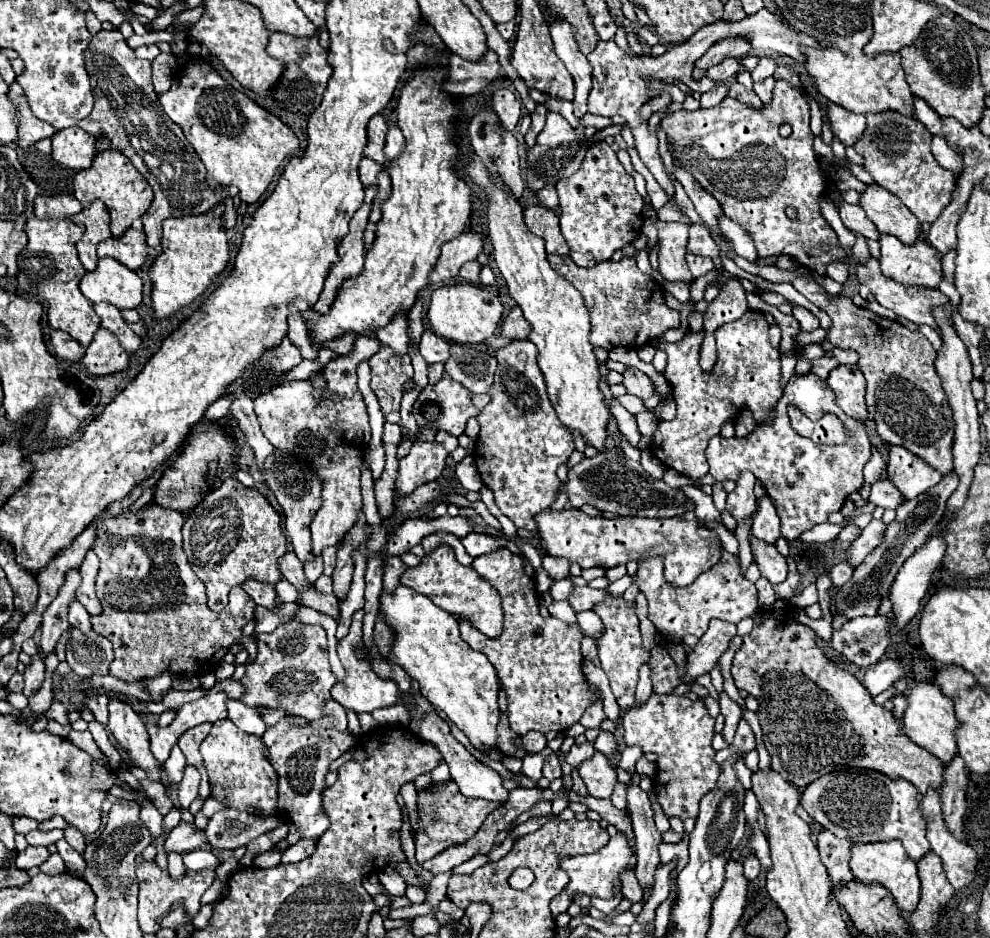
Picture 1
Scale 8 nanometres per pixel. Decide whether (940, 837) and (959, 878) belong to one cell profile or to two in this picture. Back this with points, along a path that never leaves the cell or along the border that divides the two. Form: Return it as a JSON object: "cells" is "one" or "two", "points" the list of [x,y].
{"cells":"one","points":[[951,842],[958,871]]}

